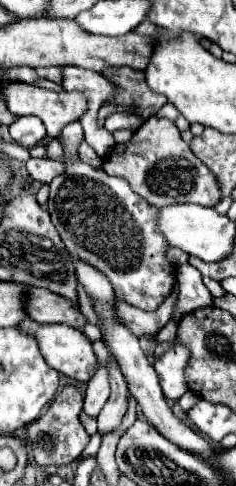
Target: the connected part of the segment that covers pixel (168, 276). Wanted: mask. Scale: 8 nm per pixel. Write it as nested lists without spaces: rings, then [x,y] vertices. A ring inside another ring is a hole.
[[[75,120],[73,124],[67,124],[59,136],[61,146],[65,148],[65,172],[57,178],[53,178],[51,182],[51,192],[49,192],[49,214],[51,214],[51,222],[55,224],[65,248],[77,256],[79,260],[85,260],[87,264],[95,266],[97,270],[101,270],[113,284],[115,296],[135,308],[143,308],[143,310],[155,310],[165,296],[171,292],[175,280],[175,266],[167,262],[165,258],[165,250],[167,250],[167,240],[163,238],[161,232],[157,232],[157,208],[149,206],[145,200],[141,200],[141,196],[137,196],[127,180],[123,178],[113,178],[109,174],[105,174],[105,170],[93,168],[91,164],[85,164],[79,160],[77,156],[77,148],[83,142],[83,128],[81,122]]]

